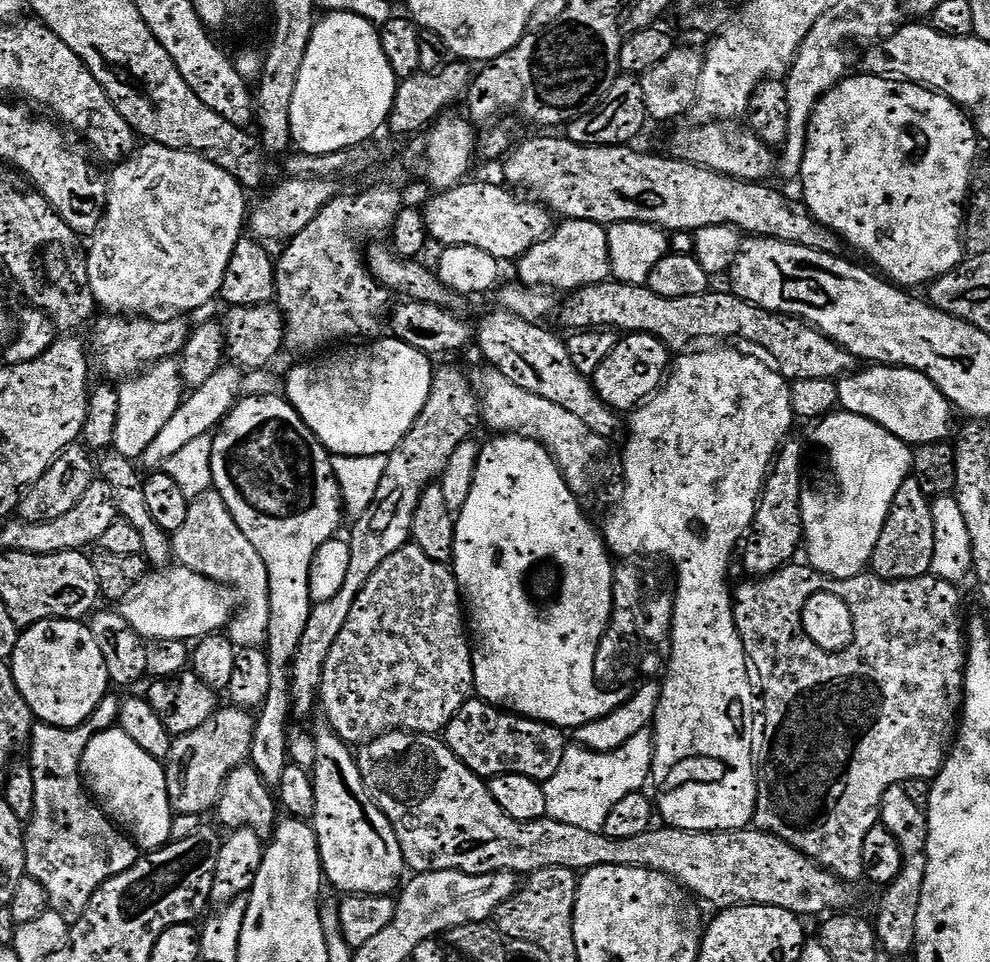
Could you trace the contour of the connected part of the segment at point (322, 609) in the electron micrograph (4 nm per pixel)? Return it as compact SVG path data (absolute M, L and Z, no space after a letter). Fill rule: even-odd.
M358 520L351 525L352 557L350 558L350 570L346 573L346 582L342 582L342 590L334 596L330 602L317 604L313 607L310 622L306 622L306 634L302 634L300 650L292 660L290 675L292 677L292 711L298 717L308 716L315 708L318 708L318 697L320 696L320 683L326 666L326 658L338 638L342 634L342 626L346 626L346 618L350 618L350 610L358 598L358 594L366 586L366 582L394 554L399 548L409 543L404 532L376 532L380 524L362 524Z

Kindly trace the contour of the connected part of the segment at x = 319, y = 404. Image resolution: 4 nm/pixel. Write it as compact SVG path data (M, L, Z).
M377 338L349 347L352 348L349 352L340 352L337 356L325 355L311 362L297 363L300 364L297 368L286 373L288 403L294 406L302 422L306 422L308 429L329 453L337 456L388 456L406 438L430 398L433 361L406 342L395 338L384 339Z

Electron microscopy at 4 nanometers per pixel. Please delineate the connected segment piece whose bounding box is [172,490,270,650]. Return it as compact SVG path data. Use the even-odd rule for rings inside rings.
M209 490L189 503L182 530L178 530L172 536L172 555L177 565L188 567L212 580L215 585L231 590L238 600L240 595L244 609L241 612L239 609L238 618L233 619L226 628L228 640L237 649L263 649L267 645L270 594L266 565L254 550L250 538L246 538L246 534L238 530L238 522L234 522L226 502L222 502L222 498L215 490Z

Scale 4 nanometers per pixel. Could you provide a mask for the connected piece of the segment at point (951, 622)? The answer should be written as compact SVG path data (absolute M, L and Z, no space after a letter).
M861 574L853 580L838 580L834 584L834 593L848 604L853 616L853 642L843 652L827 652L813 642L803 628L796 628L796 616L788 611L788 604L768 604L764 608L764 600L768 600L768 592L760 588L760 592L748 592L752 600L744 604L744 592L739 588L734 592L736 609L736 625L744 643L744 653L748 655L751 667L758 677L758 684L764 687L762 692L763 717L762 732L772 741L768 744L768 761L758 768L756 782L756 814L754 824L761 832L769 832L772 836L782 838L790 846L805 852L811 860L815 860L821 868L831 872L838 880L853 882L865 879L863 866L863 843L870 830L880 819L880 803L890 790L892 784L907 785L908 780L935 780L937 772L944 766L950 751L950 741L958 728L958 717L964 703L964 670L966 667L966 620L960 617L960 591L955 584L940 580L931 574L919 576L913 580L883 580L875 574Z

